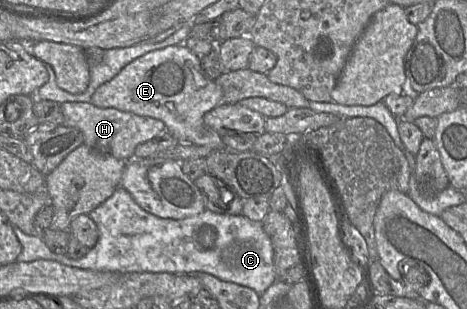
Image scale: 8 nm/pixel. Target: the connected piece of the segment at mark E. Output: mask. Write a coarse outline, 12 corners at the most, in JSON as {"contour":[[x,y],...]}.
{"contour":[[183,45],[148,52],[90,102],[161,120],[179,143],[224,150],[203,121],[223,102]]}

